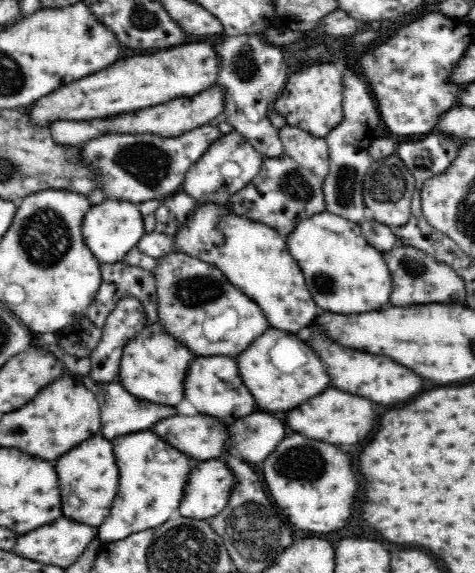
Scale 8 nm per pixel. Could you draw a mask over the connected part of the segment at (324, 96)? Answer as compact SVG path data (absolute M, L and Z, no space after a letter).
M327 61L323 65L311 65L292 72L281 95L272 103L271 110L280 113L287 125L301 128L315 137L324 138L343 119L344 83L341 71L339 67L331 65L331 61Z

